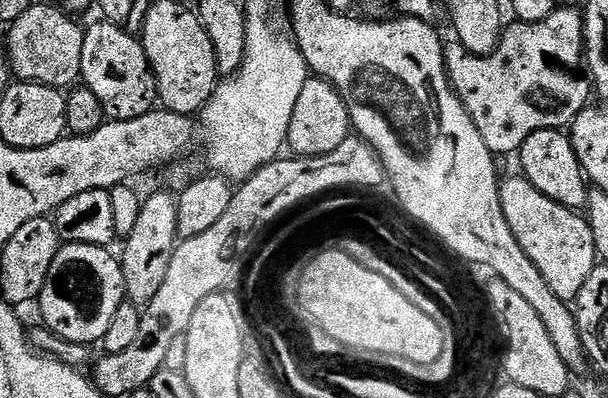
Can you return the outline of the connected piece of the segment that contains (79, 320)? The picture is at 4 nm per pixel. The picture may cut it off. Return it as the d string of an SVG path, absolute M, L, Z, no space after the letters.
M64 243L60 251L54 257L54 262L50 265L48 279L40 293L38 300L39 306L48 307L44 319L47 330L63 339L79 340L87 345L95 345L100 338L108 331L108 322L112 315L108 312L108 306L112 299L116 303L124 303L126 296L124 294L124 268L121 260L104 259L105 252L94 245L85 243Z

